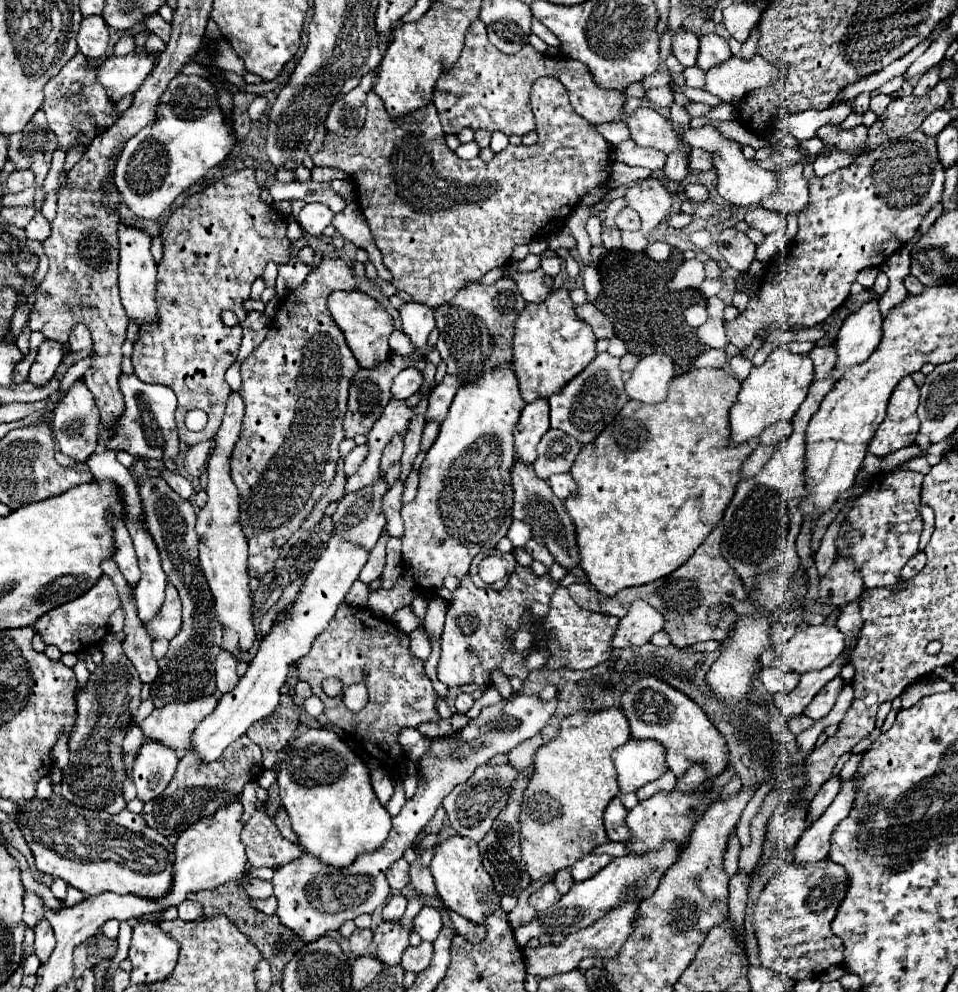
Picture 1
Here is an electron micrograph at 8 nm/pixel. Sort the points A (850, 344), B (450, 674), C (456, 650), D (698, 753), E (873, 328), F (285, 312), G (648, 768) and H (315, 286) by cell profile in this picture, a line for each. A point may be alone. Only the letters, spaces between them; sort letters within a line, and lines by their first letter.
A E
B C
D
F H
G

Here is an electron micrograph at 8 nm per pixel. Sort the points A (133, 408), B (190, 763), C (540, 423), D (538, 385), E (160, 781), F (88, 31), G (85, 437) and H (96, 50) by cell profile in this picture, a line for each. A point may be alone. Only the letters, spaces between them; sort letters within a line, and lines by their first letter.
A
B
C
D
E
F H
G

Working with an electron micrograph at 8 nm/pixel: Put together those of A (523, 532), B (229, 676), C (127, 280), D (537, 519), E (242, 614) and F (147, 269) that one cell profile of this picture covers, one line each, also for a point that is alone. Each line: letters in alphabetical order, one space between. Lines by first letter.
A
B
C F
D
E

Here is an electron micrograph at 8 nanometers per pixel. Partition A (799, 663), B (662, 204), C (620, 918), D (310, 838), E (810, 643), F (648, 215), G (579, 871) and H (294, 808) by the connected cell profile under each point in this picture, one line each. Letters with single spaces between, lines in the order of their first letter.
A E
B F
C
D H
G

